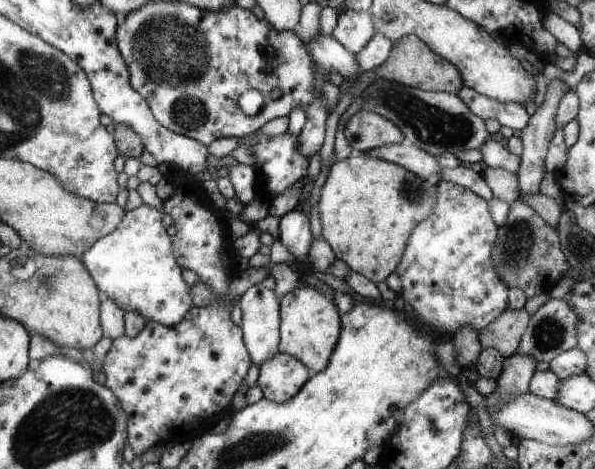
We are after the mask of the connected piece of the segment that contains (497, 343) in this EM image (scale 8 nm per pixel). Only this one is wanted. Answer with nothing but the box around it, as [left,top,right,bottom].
[479,308,531,358]

